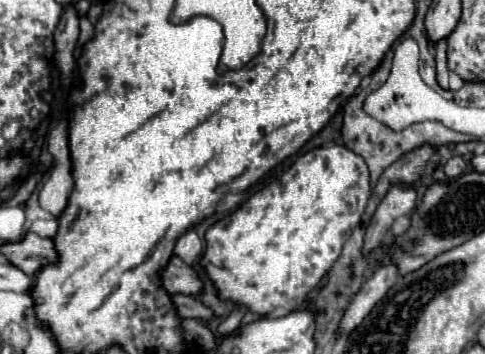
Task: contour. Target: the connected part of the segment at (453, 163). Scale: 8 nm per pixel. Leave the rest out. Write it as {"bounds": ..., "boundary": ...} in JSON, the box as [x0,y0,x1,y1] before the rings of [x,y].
{"bounds":[443,156,465,178],"boundary":[[[453,156],[445,166],[443,166],[443,172],[449,176],[449,178],[455,178],[455,176],[459,176],[459,174],[463,174],[463,170],[465,170],[465,160],[461,158],[461,156]]]}

